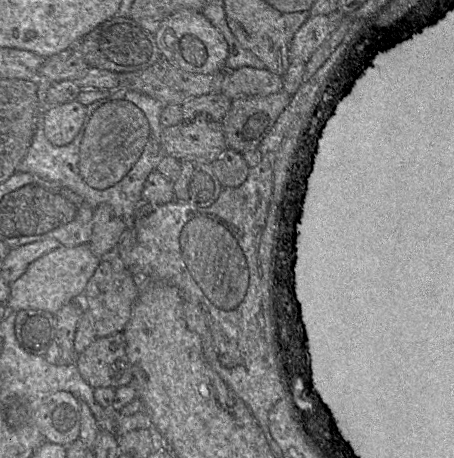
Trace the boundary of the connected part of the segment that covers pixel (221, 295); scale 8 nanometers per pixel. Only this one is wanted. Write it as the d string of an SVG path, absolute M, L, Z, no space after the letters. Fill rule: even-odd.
M349 28L328 59L291 95L290 102L258 145L261 161L250 168L246 180L240 186L223 187L216 201L208 207L198 208L177 200L150 206L143 200L142 190L148 175L156 171L159 162L166 156L160 139L160 115L165 104L146 94L124 88L115 89L108 97L87 105L79 133L64 146L54 146L48 141L40 111L32 143L17 170L61 183L81 196L94 209L100 204L108 204L124 220L126 226L135 228L136 244L130 253L129 271L138 280L163 281L176 286L182 292L188 328L199 335L205 358L228 387L245 402L267 442L272 438L268 429L269 411L280 399L285 398L286 391L278 373L271 302L277 208L302 131L328 75L352 40L353 29Z

